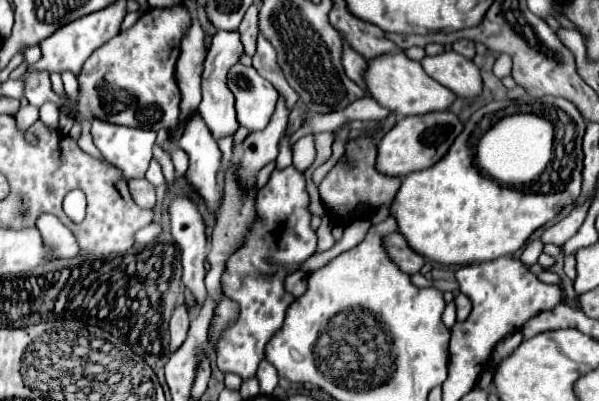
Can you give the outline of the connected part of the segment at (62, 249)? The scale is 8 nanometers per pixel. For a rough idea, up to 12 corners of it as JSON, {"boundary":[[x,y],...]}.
{"boundary":[[54,215],[36,227],[53,260],[74,258],[80,248],[73,233]]}

